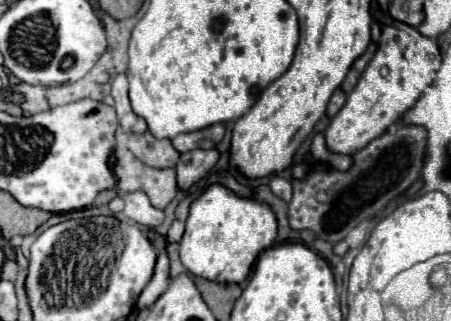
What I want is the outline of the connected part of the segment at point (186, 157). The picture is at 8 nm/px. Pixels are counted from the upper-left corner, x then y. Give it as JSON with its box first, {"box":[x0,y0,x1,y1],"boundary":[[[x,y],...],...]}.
{"box":[175,149,219,191],"boundary":[[[195,149],[181,153],[181,159],[175,167],[177,171],[177,185],[181,191],[187,191],[191,185],[195,185],[199,179],[203,179],[209,169],[217,163],[219,151],[217,149]]]}

